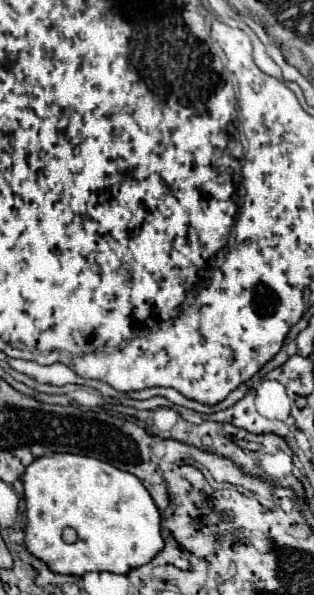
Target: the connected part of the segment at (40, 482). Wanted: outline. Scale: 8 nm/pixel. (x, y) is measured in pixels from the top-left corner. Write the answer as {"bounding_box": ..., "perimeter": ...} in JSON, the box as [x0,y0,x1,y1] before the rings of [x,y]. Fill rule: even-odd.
{"bounding_box":[22,454,164,576],"perimeter":[[[52,454],[36,458],[36,462],[32,462],[32,466],[28,466],[28,470],[24,472],[22,482],[26,502],[24,544],[28,552],[44,560],[52,572],[72,576],[82,576],[90,570],[128,574],[132,568],[150,562],[164,546],[160,536],[160,514],[148,490],[134,474],[118,470],[108,462],[78,454]],[[68,526],[78,534],[76,542],[72,544],[62,540],[62,532]]]}

